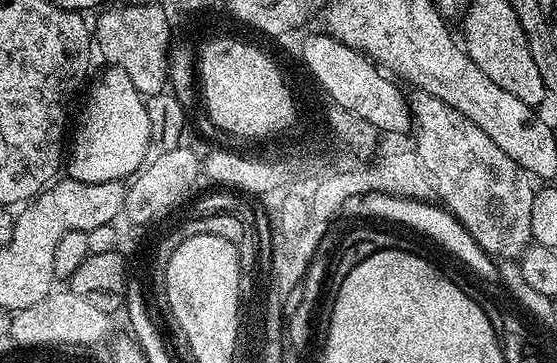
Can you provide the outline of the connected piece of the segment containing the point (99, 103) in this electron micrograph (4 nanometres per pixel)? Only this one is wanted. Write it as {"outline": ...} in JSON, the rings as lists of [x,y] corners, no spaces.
{"outline":[[[109,66],[104,70],[106,72],[93,85],[88,85],[89,93],[85,96],[85,105],[77,120],[77,129],[71,132],[71,143],[67,148],[67,176],[71,180],[124,181],[146,163],[151,152],[151,126],[147,126],[146,97],[135,90],[131,78],[127,78],[123,69]]]}

